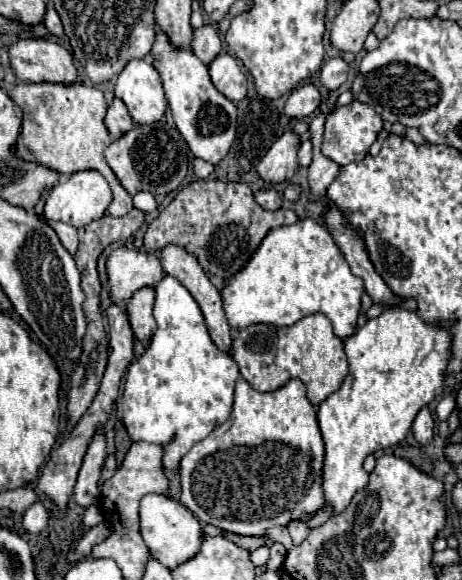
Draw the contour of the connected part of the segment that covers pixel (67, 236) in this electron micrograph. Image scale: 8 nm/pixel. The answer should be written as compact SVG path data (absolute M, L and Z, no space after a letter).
M40 215L40 219L42 219L44 223L48 223L51 228L56 231L60 243L62 243L70 253L76 251L76 247L78 247L78 235L76 235L76 229L74 229L72 225L62 222L57 222L56 225L52 225L52 223L46 221L46 217L42 217L42 215Z

